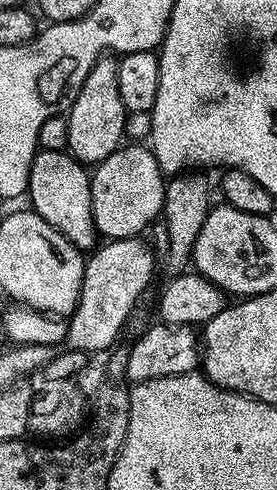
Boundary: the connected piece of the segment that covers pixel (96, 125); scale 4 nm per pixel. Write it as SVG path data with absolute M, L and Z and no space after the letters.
M106 53L95 61L91 73L87 73L87 81L83 81L83 89L79 89L76 101L67 112L69 154L82 165L102 163L107 156L115 153L118 147L122 146L126 138L126 118L125 106L119 98L117 59L112 54Z

